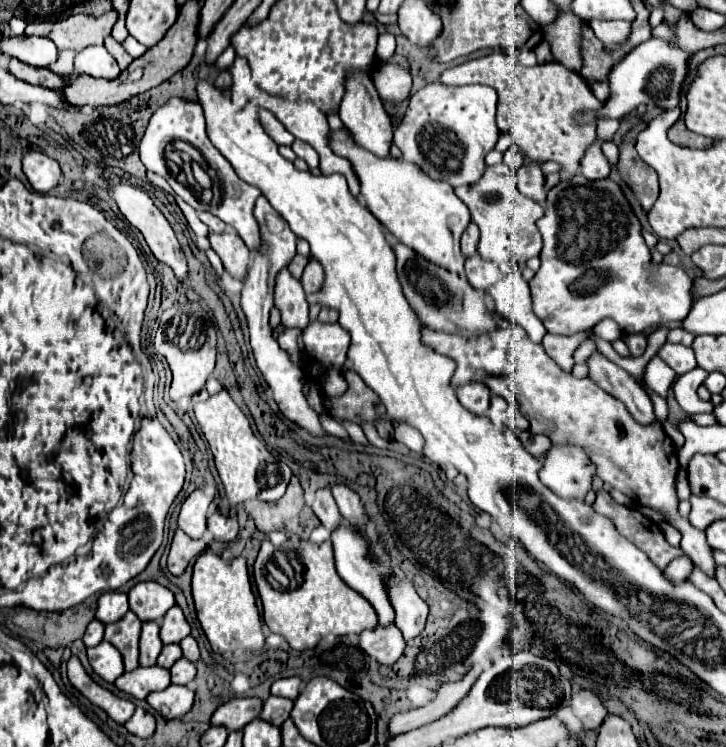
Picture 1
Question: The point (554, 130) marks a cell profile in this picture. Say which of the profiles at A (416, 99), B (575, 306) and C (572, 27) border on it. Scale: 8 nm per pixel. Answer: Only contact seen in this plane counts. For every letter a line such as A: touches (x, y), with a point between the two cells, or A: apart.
A: touches (483, 85)
B: touches (569, 178)
C: touches (565, 66)

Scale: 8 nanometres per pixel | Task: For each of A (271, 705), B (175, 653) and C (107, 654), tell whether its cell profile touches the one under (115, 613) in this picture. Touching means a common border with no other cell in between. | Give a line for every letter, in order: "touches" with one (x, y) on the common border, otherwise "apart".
A: apart
B: apart
C: apart

